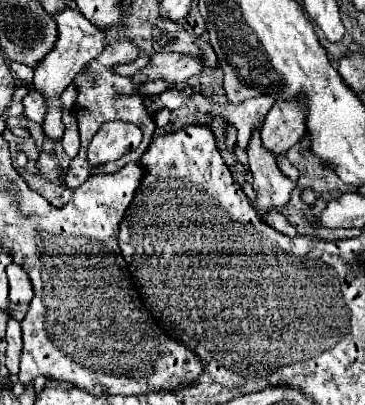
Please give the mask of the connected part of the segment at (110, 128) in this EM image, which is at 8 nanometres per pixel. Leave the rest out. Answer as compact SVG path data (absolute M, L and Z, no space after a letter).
M108 121L100 127L88 147L90 163L106 163L122 157L140 145L142 131L140 127L124 121Z

